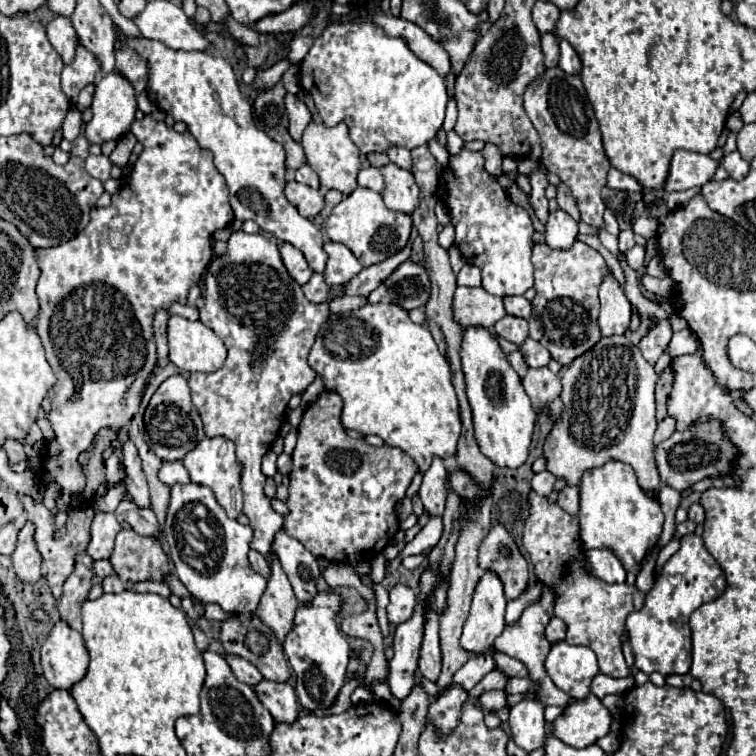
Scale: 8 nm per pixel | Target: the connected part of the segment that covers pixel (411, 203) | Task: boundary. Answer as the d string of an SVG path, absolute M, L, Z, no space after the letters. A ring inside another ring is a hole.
M388 163L386 167L382 167L382 175L384 175L384 183L386 183L386 189L382 193L386 207L392 211L412 215L420 203L418 201L420 189L418 189L412 173Z

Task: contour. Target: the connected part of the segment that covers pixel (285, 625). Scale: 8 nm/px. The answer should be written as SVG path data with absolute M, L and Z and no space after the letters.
M272 555L268 587L256 609L256 615L264 621L264 625L276 631L276 637L280 637L280 641L284 641L288 629L292 629L296 609L298 609L298 601L292 593L292 585L286 573L282 571L277 557Z

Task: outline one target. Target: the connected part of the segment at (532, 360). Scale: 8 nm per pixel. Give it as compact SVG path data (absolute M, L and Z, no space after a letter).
M528 337L528 339L524 341L524 345L520 347L520 353L522 353L524 361L526 361L530 367L546 367L548 361L552 359L550 353L548 353L548 349L544 349L538 341L534 341L534 339L530 339L530 337Z

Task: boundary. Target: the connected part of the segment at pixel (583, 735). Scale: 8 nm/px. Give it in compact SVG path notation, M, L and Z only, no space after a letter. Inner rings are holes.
M594 695L586 697L584 701L574 701L564 713L552 723L552 733L560 737L560 741L584 749L604 735L610 733L612 715L602 705L602 701Z

